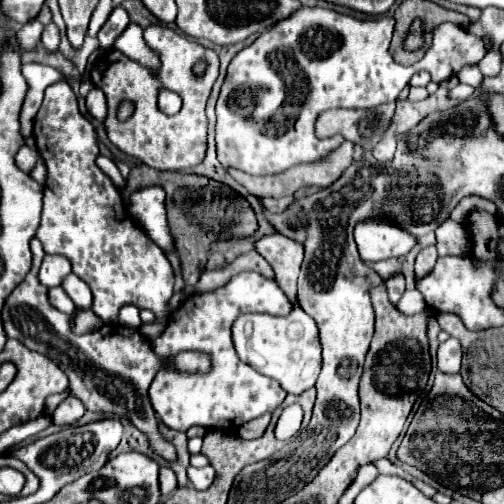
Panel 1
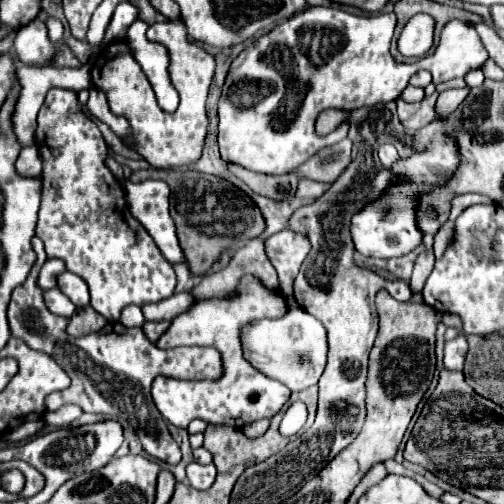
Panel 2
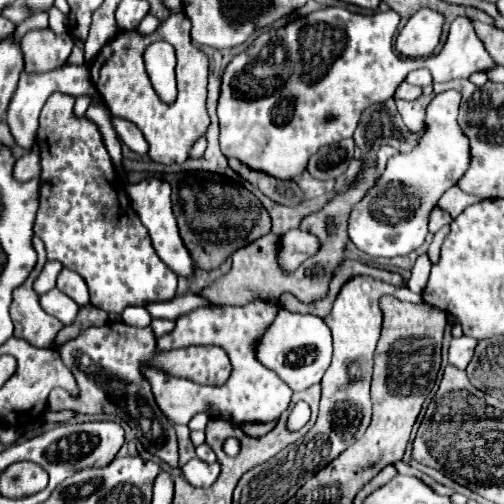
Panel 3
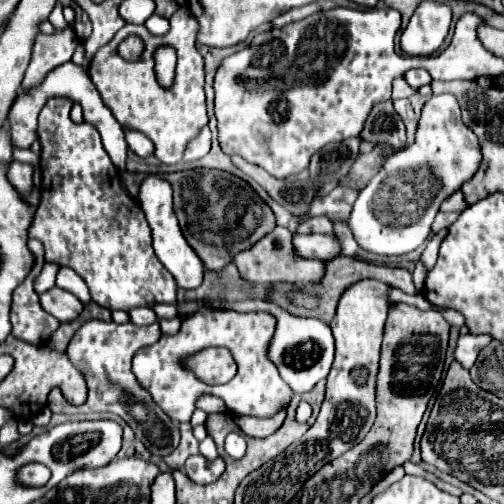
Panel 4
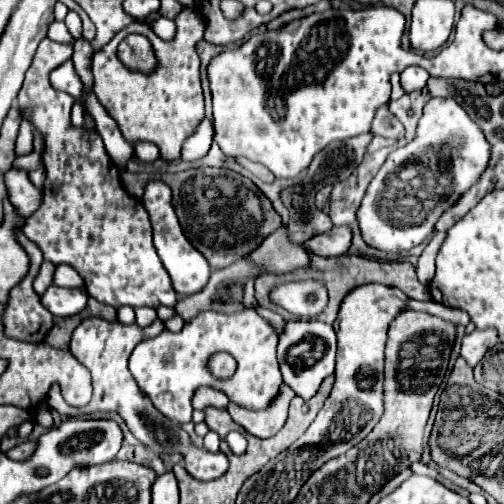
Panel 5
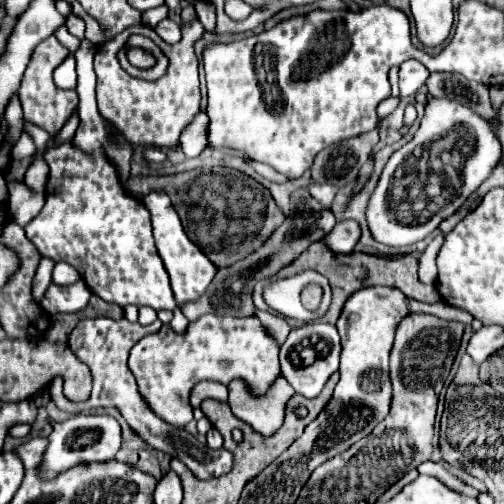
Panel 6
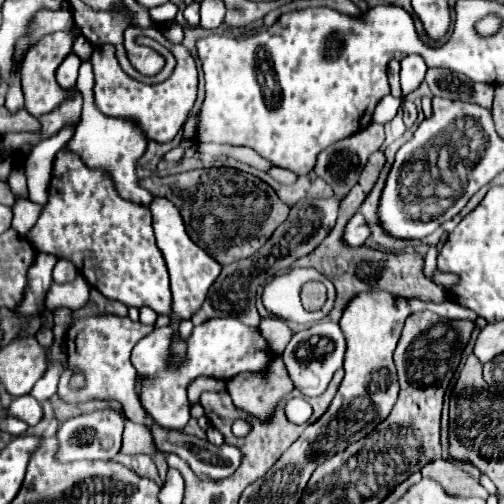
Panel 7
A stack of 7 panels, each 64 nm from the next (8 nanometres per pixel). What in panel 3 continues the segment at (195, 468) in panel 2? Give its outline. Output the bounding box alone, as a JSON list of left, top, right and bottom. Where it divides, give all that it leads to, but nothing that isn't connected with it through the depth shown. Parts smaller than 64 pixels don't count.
[186,458,220,488]

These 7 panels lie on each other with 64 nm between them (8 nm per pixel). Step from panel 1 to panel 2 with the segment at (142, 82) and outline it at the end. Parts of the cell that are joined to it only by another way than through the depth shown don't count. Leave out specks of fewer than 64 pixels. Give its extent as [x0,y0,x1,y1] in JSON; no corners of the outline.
[92,18,214,168]

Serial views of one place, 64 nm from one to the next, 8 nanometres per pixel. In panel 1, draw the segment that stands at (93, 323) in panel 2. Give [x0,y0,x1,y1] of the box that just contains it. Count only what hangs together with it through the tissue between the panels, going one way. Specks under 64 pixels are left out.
[72,310,102,334]

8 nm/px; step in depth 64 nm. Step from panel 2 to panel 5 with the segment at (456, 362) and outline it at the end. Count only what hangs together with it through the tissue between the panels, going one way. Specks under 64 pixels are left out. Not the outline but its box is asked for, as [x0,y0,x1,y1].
[462,328,500,366]

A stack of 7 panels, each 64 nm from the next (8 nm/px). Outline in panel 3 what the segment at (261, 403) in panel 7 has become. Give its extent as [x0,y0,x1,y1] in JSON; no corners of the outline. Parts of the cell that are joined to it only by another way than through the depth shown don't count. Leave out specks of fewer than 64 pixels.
[240,420,278,436]

